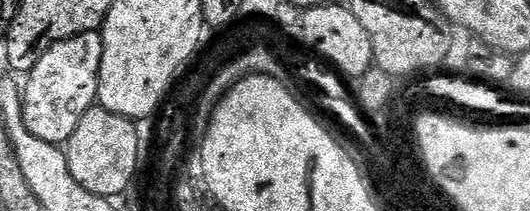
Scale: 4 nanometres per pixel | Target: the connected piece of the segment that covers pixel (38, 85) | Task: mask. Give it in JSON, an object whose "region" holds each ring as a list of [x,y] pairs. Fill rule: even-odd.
{"region":[[[96,31],[71,37],[62,43],[54,43],[54,47],[50,47],[42,55],[42,59],[38,59],[32,72],[27,74],[28,86],[25,84],[22,89],[24,118],[30,135],[38,135],[38,139],[51,145],[63,146],[67,143],[70,135],[74,135],[74,130],[78,128],[82,115],[86,115],[86,111],[90,111],[97,104],[96,92],[100,86],[101,63],[102,36]]]}

